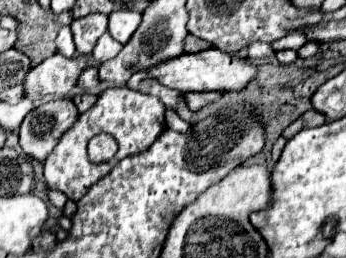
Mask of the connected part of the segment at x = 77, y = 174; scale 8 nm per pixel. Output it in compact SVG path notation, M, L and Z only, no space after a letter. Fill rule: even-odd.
M119 87L119 89L107 89L99 95L97 103L79 115L77 123L69 131L63 133L55 149L49 153L45 159L45 183L49 189L59 189L63 191L69 199L79 201L91 185L95 185L105 173L117 165L123 157L141 153L145 147L149 147L157 135L165 129L165 105L155 97L155 95L141 95L139 91L133 91L129 87ZM99 133L109 133L117 141L117 153L111 161L107 163L91 163L87 157L87 143L91 137Z

